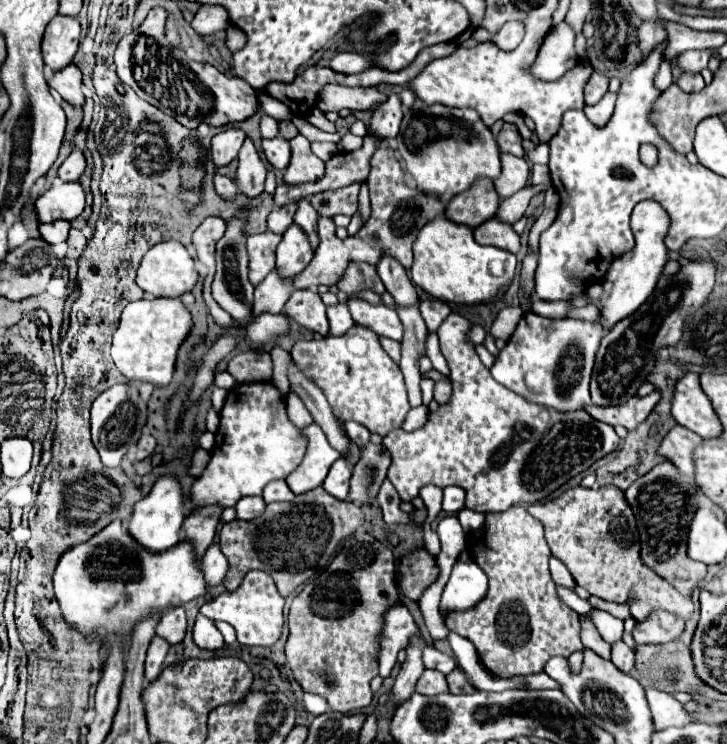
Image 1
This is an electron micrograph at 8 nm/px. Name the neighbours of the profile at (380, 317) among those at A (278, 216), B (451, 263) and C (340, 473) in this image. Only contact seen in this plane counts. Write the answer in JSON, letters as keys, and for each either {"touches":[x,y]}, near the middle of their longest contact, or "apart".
{"A":"apart","B":"apart","C":"apart"}

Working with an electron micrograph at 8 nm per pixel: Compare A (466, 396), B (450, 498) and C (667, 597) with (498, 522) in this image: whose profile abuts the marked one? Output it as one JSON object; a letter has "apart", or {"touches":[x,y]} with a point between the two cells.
{"A":{"touches":[506,509]},"B":"apart","C":{"touches":[542,526]}}

